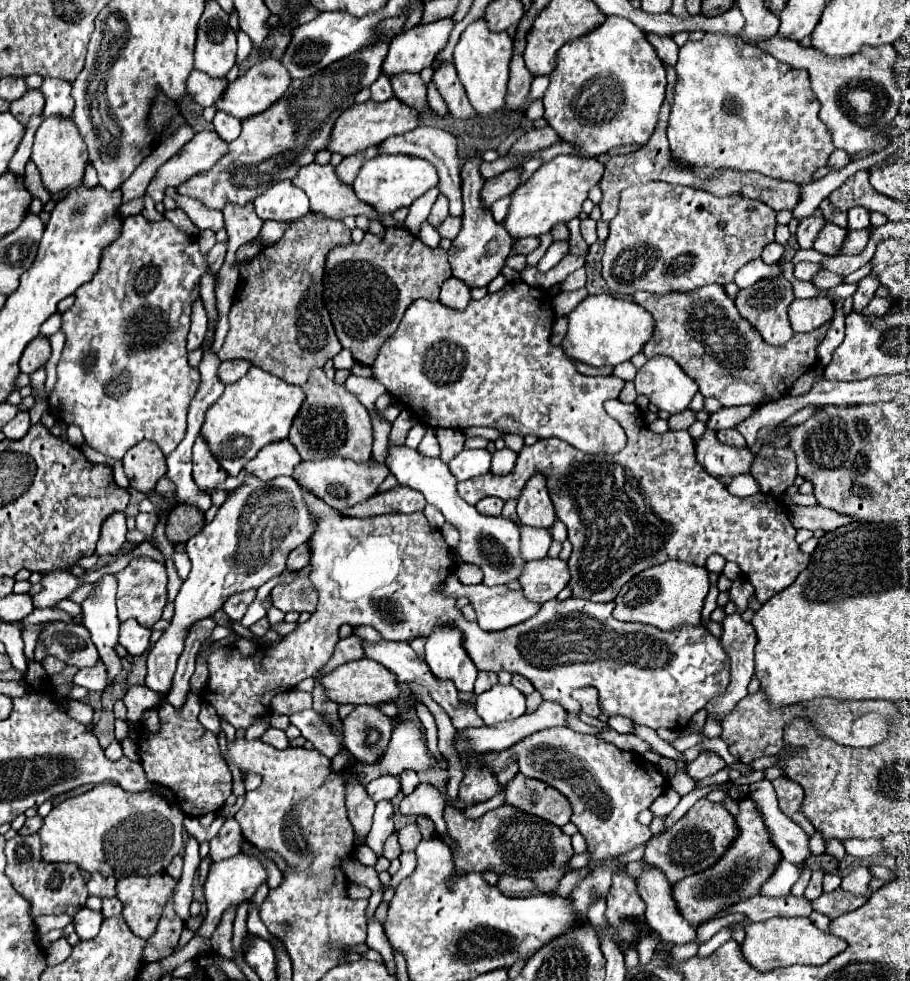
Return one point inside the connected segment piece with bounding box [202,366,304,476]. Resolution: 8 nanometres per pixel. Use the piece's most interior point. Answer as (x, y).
(257, 410)

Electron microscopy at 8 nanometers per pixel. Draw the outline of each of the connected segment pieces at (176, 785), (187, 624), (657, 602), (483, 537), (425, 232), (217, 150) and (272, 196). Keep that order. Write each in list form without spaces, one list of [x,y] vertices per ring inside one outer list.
[[[190,692],[180,712],[176,712],[170,704],[160,708],[162,726],[158,734],[152,736],[146,730],[140,730],[138,734],[138,752],[148,780],[170,788],[186,816],[194,818],[208,812],[218,812],[232,794],[232,774],[220,754],[218,740],[198,722],[198,712],[200,698]]]
[[[248,476],[246,480],[248,482],[234,490],[220,506],[216,518],[186,542],[186,552],[192,562],[190,576],[174,600],[170,626],[162,632],[160,640],[148,654],[146,686],[152,692],[170,692],[176,662],[194,622],[210,618],[232,594],[260,588],[270,578],[280,576],[286,568],[288,554],[296,546],[308,542],[308,536],[316,530],[316,520],[312,520],[312,512],[304,504],[302,490],[292,478],[280,476],[276,480],[262,482]]]
[[[666,560],[640,574],[636,574],[628,584],[624,584],[614,598],[614,616],[622,622],[642,622],[656,626],[660,630],[674,630],[682,624],[700,624],[700,612],[704,598],[710,590],[706,568],[684,564],[680,560]]]
[[[390,446],[388,468],[400,484],[422,492],[426,502],[440,508],[444,518],[458,528],[460,544],[456,552],[462,562],[482,568],[486,586],[502,586],[520,578],[526,564],[520,558],[520,526],[510,518],[482,516],[474,506],[466,504],[456,492],[456,478],[440,458],[426,458],[418,450],[412,450],[408,446]]]
[[[424,220],[424,222],[422,222],[422,228],[420,228],[420,240],[422,240],[426,246],[430,246],[430,248],[437,248],[440,244],[440,239],[438,232]]]
[[[216,132],[194,134],[194,138],[188,144],[184,144],[184,148],[176,156],[172,156],[164,166],[158,168],[158,172],[146,188],[146,194],[150,194],[154,202],[162,202],[166,188],[176,188],[194,174],[210,170],[226,152],[228,144],[220,140]]]
[[[284,180],[256,196],[254,210],[260,220],[296,220],[310,212],[310,204],[308,196],[300,188],[290,180]]]

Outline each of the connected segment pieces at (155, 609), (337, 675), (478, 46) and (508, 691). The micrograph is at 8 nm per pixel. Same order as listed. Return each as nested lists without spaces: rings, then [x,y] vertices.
[[[138,556],[138,558],[132,558],[130,564],[116,574],[116,580],[118,580],[116,606],[118,606],[120,622],[124,622],[128,618],[134,618],[144,628],[152,628],[160,620],[162,608],[166,606],[168,578],[166,578],[164,564],[154,560],[154,558],[148,558],[148,556]]]
[[[360,658],[338,666],[334,672],[322,678],[322,684],[328,692],[328,698],[334,700],[336,704],[384,704],[384,702],[396,702],[400,696],[398,678],[392,676],[392,672],[380,666],[376,660],[368,658]]]
[[[486,20],[472,22],[462,34],[454,50],[454,62],[462,86],[466,88],[468,100],[474,106],[480,120],[490,118],[492,114],[504,110],[504,96],[508,84],[508,66],[512,58],[512,38],[506,32],[490,32]]]
[[[496,684],[476,698],[476,712],[486,726],[516,720],[526,712],[526,698],[512,684]]]

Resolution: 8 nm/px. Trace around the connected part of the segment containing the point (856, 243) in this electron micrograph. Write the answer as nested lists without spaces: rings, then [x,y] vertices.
[[[868,228],[864,230],[856,230],[856,232],[848,232],[848,240],[844,242],[844,248],[840,254],[856,254],[862,252],[868,244]]]

